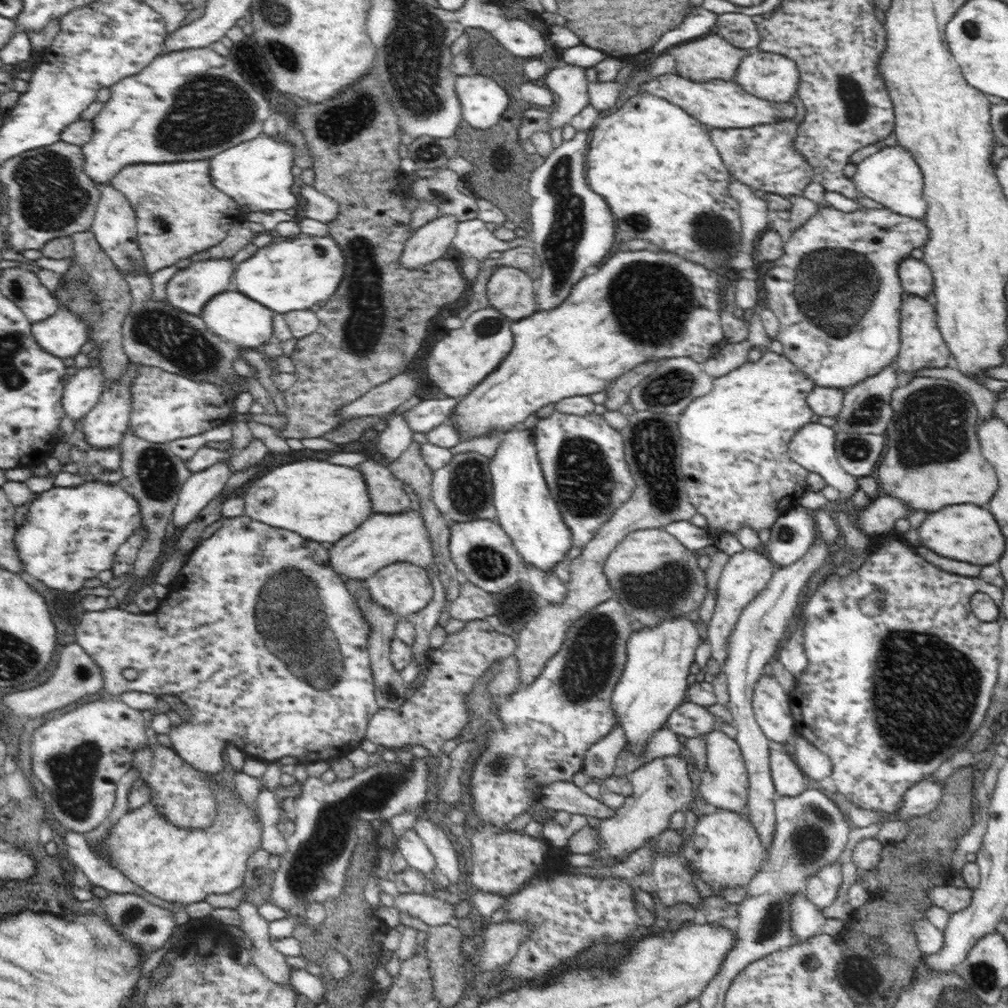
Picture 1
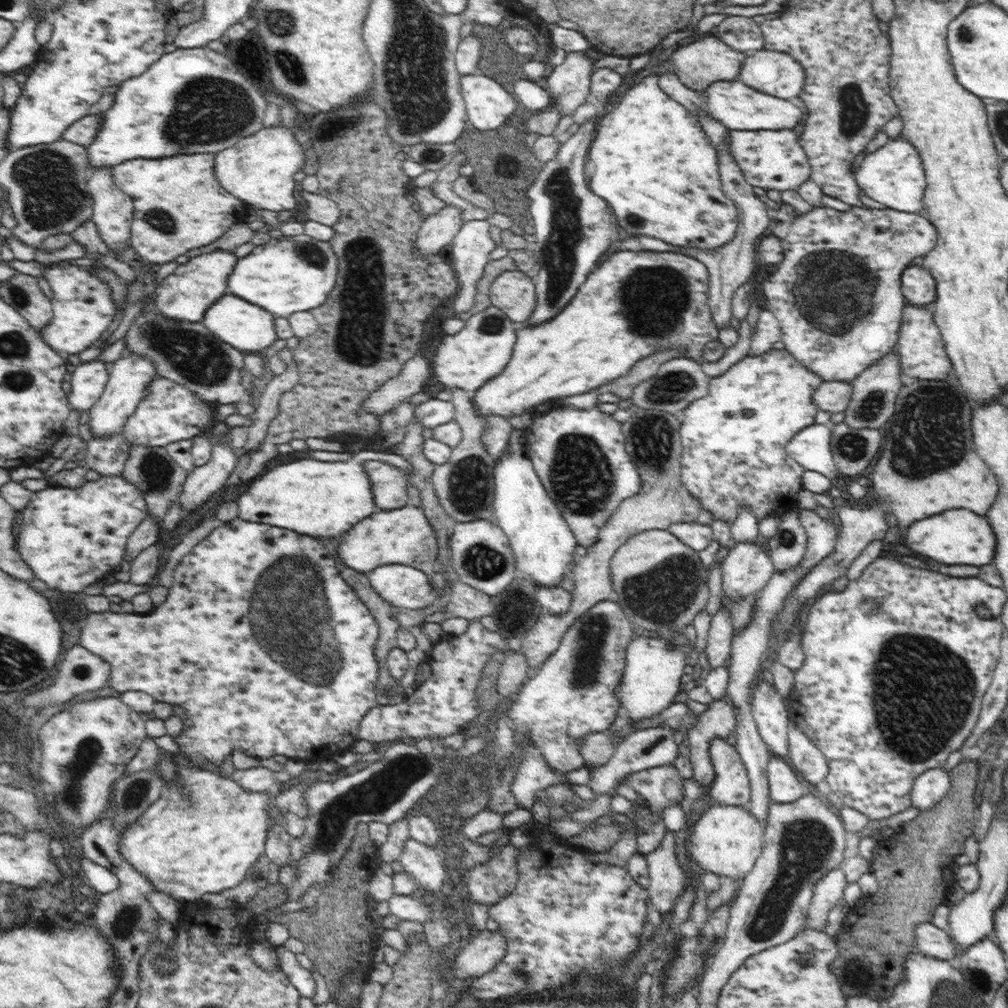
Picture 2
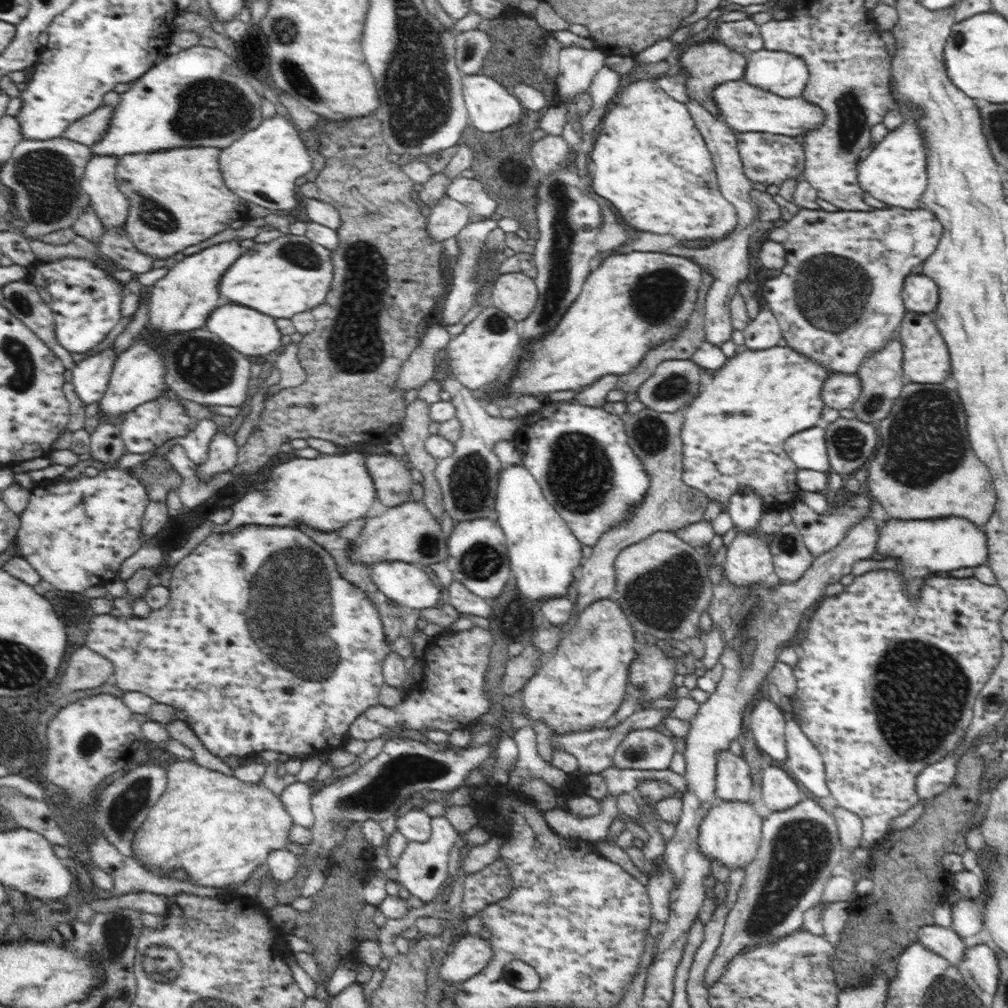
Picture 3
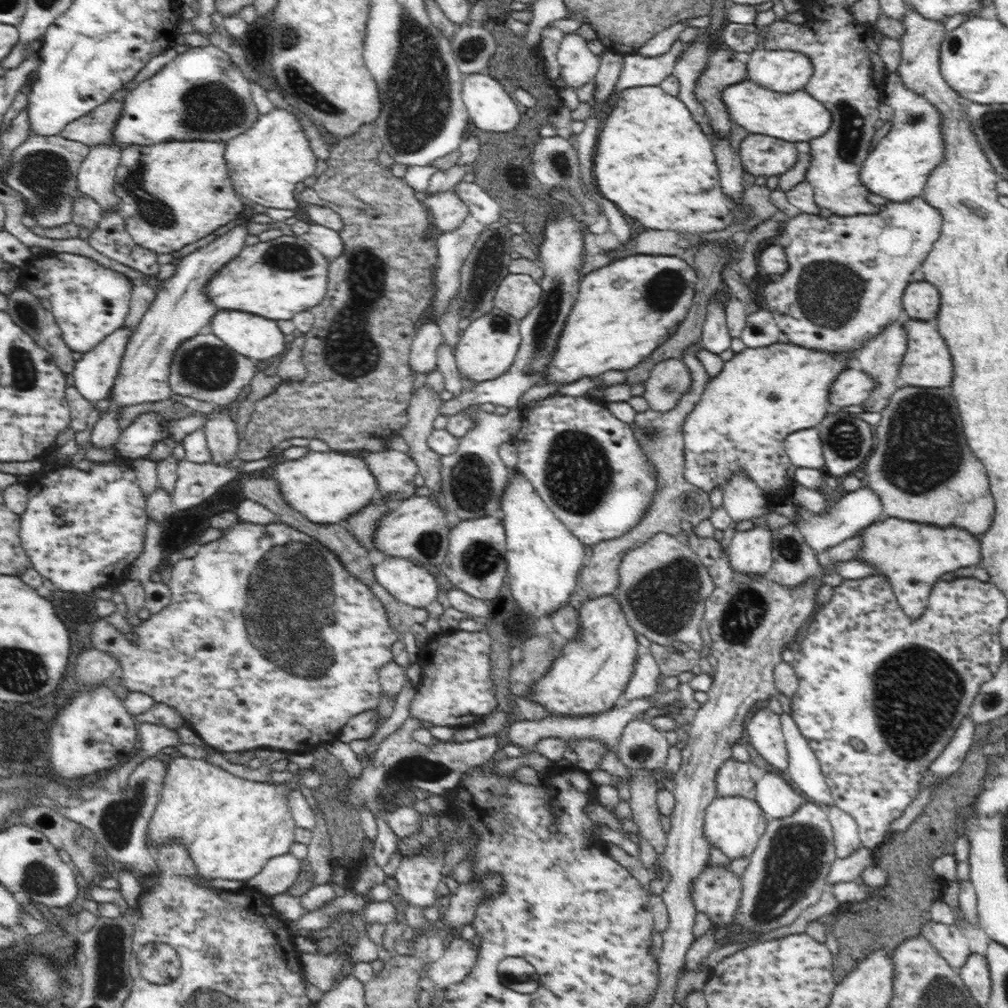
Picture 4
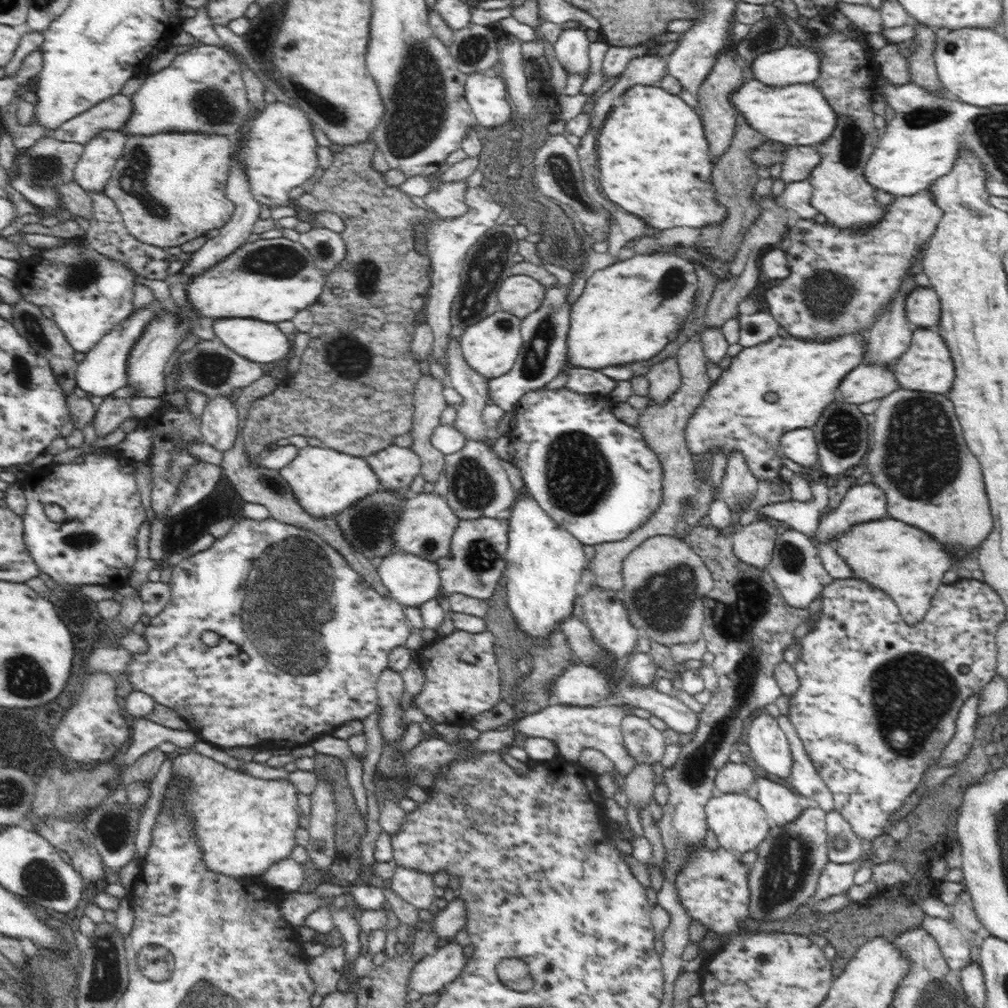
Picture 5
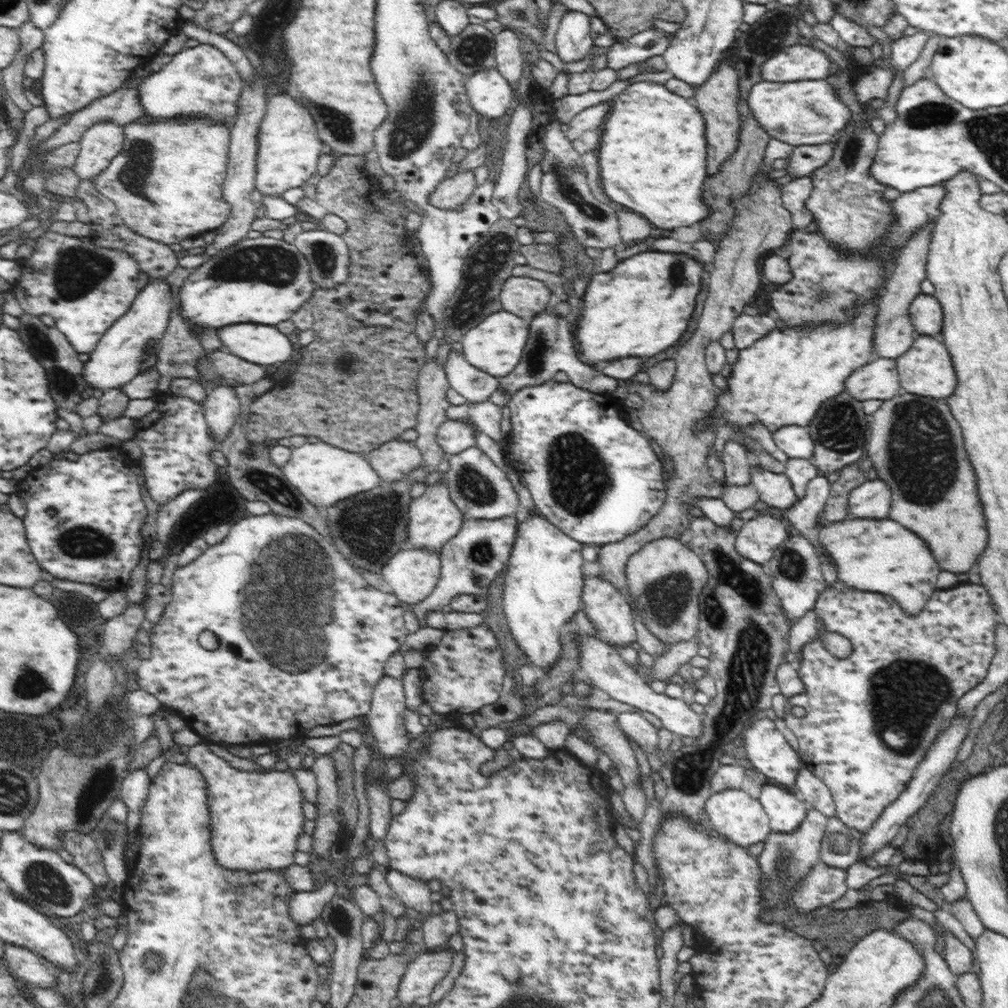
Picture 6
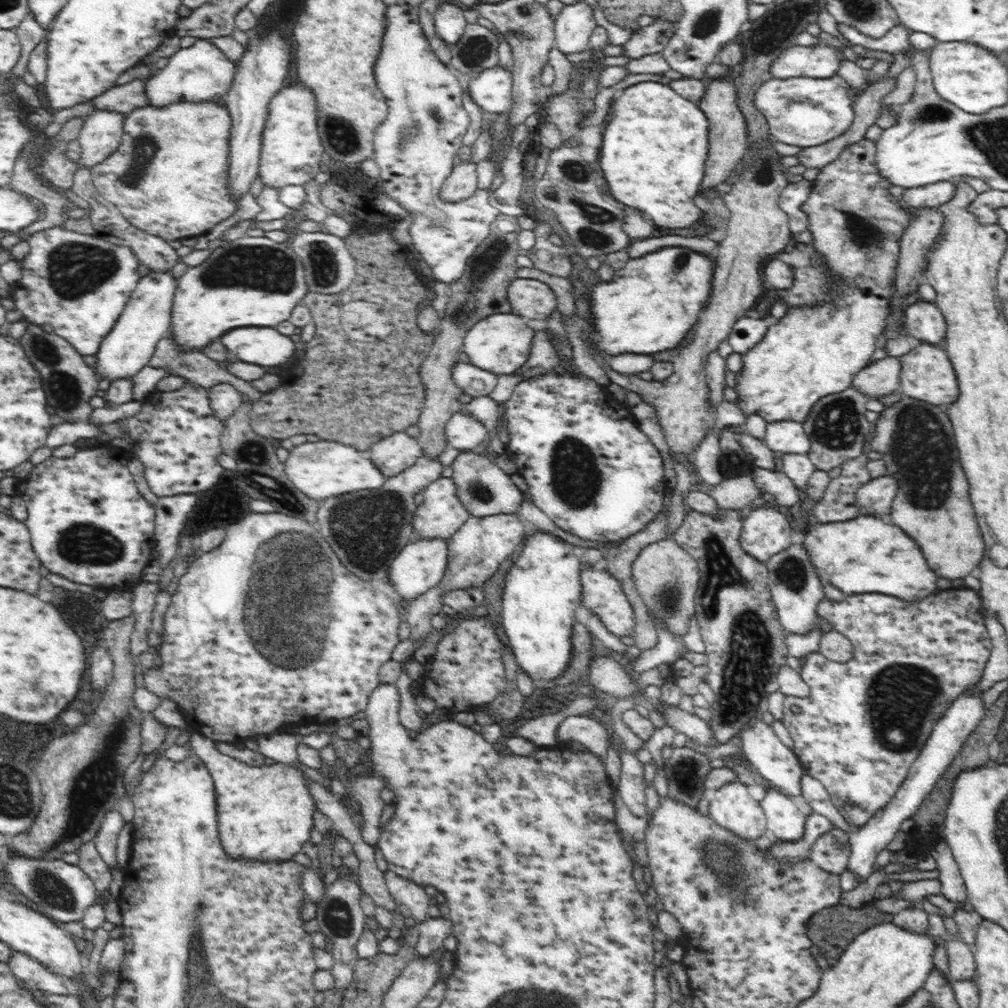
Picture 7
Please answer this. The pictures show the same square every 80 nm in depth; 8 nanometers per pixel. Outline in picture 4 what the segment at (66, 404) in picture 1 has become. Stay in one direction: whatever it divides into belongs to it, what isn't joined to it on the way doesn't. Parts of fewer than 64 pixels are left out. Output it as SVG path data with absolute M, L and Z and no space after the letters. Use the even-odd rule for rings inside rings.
M129 327L115 330L75 362L74 386L86 400L95 403L109 396L133 332Z

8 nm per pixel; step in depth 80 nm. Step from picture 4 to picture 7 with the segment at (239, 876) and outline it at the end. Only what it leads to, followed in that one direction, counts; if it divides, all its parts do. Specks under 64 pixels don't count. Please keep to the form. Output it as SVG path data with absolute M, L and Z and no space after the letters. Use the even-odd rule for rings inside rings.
M196 732L189 734L189 745L208 769L216 791L217 823L219 839L228 854L228 859L234 861L278 862L290 861L302 853L302 844L310 842L310 830L314 826L312 815L318 811L312 796L310 796L308 775L299 768L287 766L281 762L261 767L250 766L247 763L224 755L214 747L215 741Z

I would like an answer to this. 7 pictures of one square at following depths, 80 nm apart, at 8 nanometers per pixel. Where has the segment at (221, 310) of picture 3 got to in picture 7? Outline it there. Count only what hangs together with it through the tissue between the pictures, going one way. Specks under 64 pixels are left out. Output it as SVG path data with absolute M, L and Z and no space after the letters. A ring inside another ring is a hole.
M238 327L218 338L238 361L261 367L286 364L294 353L294 341L275 327Z

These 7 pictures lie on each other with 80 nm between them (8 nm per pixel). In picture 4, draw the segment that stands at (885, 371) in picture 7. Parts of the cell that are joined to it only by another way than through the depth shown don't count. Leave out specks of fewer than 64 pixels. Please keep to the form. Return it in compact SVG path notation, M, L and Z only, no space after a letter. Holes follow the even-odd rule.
M853 365L840 372L838 378L830 385L829 404L835 408L861 405L873 393L876 385L874 378Z

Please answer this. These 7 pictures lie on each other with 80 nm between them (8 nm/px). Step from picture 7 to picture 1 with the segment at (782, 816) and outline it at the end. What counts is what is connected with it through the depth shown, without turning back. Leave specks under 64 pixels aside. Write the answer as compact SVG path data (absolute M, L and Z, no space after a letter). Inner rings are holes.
M773 745L769 752L769 765L777 796L792 798L808 788L808 778L788 750Z

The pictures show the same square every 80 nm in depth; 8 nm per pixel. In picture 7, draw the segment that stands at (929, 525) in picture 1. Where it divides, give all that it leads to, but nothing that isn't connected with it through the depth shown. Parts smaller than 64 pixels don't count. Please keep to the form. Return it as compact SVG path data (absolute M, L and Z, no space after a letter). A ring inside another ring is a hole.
M858 514L844 522L816 523L815 526L808 526L802 545L806 547L812 567L823 583L832 583L846 595L877 593L894 596L906 603L916 603L938 592L936 575L928 568L918 543L888 519Z

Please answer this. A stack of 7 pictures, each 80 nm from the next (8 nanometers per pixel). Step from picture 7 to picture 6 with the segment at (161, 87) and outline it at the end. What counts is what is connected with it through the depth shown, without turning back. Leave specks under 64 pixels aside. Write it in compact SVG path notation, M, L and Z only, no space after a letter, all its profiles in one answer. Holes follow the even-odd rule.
M199 44L195 47L183 48L160 71L154 72L138 86L140 90L140 105L144 107L143 114L152 121L167 119L208 119L228 128L235 124L239 112L239 98L242 93L243 80L235 64L219 49L209 44Z

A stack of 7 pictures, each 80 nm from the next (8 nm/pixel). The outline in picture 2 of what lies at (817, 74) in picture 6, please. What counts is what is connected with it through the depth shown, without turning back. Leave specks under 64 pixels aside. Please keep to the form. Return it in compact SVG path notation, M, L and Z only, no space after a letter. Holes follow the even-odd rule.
M760 49L748 53L737 79L766 95L798 101L804 88L805 72L789 54Z

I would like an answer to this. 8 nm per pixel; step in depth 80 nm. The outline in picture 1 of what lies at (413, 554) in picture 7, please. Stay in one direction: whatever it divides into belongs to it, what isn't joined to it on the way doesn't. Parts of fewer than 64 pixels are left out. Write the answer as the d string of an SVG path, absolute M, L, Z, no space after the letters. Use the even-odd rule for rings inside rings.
M400 561L380 568L373 576L365 581L370 596L376 605L388 609L402 619L409 619L415 613L428 606L434 595L434 586L426 569L410 562Z

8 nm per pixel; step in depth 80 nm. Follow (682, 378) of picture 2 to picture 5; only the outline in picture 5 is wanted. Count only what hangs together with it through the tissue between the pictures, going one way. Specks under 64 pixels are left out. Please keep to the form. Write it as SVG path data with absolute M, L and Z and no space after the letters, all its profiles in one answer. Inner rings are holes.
M675 356L652 366L645 375L649 382L649 398L657 404L664 404L678 388L680 388L681 373Z

